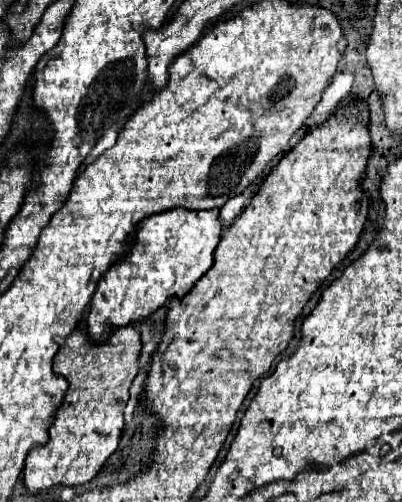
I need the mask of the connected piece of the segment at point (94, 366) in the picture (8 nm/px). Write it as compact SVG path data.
M134 326L116 328L106 344L90 342L84 328L64 338L54 370L68 378L68 394L64 394L64 402L58 406L56 418L48 428L48 444L36 446L26 458L24 486L80 486L98 474L118 448L124 408L130 398L128 390L138 374L140 350L140 332Z

